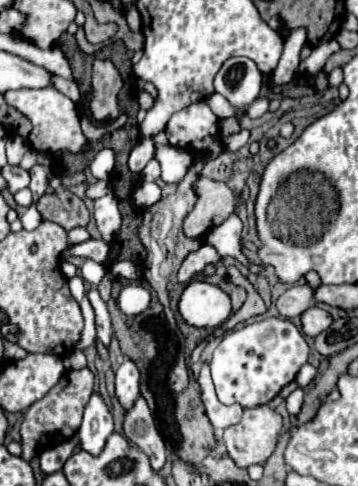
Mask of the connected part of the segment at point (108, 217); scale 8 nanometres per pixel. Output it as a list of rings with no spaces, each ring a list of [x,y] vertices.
[[[108,193],[94,201],[94,217],[104,241],[112,241],[120,229],[120,213],[118,213],[118,199],[116,195]]]

